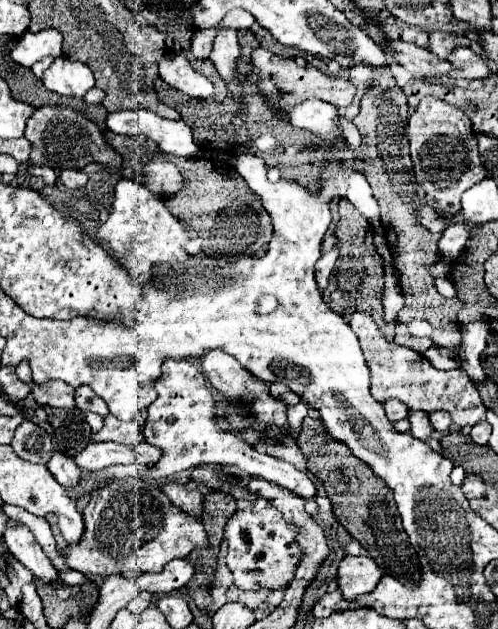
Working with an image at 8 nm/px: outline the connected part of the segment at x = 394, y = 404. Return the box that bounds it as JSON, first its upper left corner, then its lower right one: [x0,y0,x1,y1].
[384,399,408,423]

